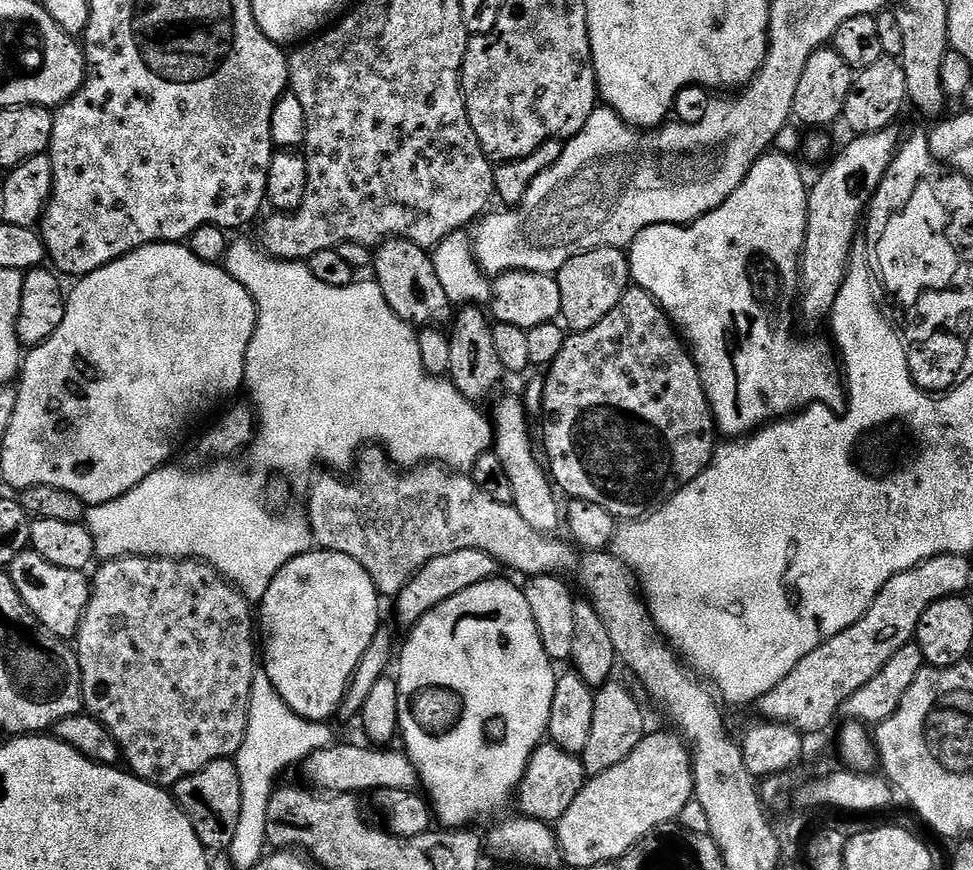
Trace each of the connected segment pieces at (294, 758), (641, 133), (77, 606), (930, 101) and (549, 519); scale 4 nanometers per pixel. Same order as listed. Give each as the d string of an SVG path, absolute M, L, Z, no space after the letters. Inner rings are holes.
M257 674L252 683L250 706L248 707L248 733L235 754L238 782L242 784L242 806L246 810L262 810L269 805L269 798L276 788L276 779L287 768L303 765L310 754L326 750L337 743L338 736L328 729L329 725L315 720L304 720L296 716L286 702L274 690L270 678Z
M607 106L596 107L590 114L590 118L586 118L586 126L582 126L582 130L578 130L578 134L574 134L566 141L558 162L554 162L550 167L544 168L538 174L538 178L534 178L534 182L530 182L530 186L526 190L526 194L520 204L508 206L500 210L504 212L489 211L483 217L483 275L495 278L501 276L503 272L546 272L555 274L560 271L562 266L566 266L566 262L570 262L570 258L574 258L578 254L589 252L590 250L598 250L599 248L618 248L624 250L631 245L634 237L642 234L642 230L646 230L655 224L674 224L674 218L676 218L676 178L670 178L670 146L658 146L660 142L662 142L662 129L641 130L633 128L614 109Z
M29 550L18 554L18 558L8 564L6 574L12 579L14 590L18 590L22 602L26 602L34 618L38 618L40 625L50 635L59 636L65 642L75 637L84 617L90 591L90 580L84 572L62 570L46 562L37 552Z
M900 8L894 15L898 30L902 30L902 54L898 57L906 74L906 90L911 107L916 107L924 116L939 117L946 105L942 90L942 58L950 51L948 46L948 10L940 8Z
M516 396L502 397L497 402L496 409L490 412L490 423L494 433L494 451L502 461L506 475L510 477L510 486L514 490L512 504L518 514L522 514L522 519L527 525L534 526L534 530L545 534L559 533L559 528L560 531L562 528L562 504L556 501L553 481L546 475L542 464L540 469L540 464L536 461L532 436L528 433L528 412L524 409L523 402Z

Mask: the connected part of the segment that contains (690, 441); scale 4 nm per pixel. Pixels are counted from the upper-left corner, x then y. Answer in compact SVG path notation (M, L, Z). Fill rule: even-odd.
M635 286L629 287L628 291L622 294L618 306L614 306L614 310L610 310L610 314L606 314L606 318L598 322L598 326L590 326L590 330L585 332L571 333L564 341L562 354L558 354L558 358L554 358L554 362L548 365L546 375L548 377L544 380L544 448L548 451L547 467L550 469L551 479L561 493L565 492L565 497L594 502L597 506L610 510L610 514L621 521L631 522L647 516L664 501L671 500L680 489L708 469L708 463L718 447L718 429L716 421L712 418L708 395L704 393L692 354L672 325L672 319L646 290Z

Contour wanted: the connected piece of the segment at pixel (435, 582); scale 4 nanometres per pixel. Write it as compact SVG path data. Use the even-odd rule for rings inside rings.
M454 550L454 554L442 554L426 562L426 566L422 566L422 570L418 570L418 574L414 574L414 578L410 578L410 582L406 582L406 586L394 598L397 622L404 630L410 630L422 617L430 614L434 606L446 602L446 598L454 598L454 594L462 594L462 590L478 586L478 582L497 579L496 571L496 559L482 550Z

